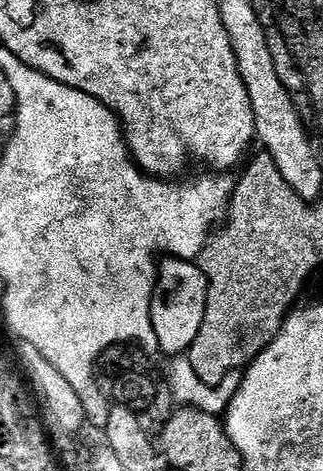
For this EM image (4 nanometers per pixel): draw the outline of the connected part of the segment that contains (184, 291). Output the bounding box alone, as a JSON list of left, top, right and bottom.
[151,256,207,358]

